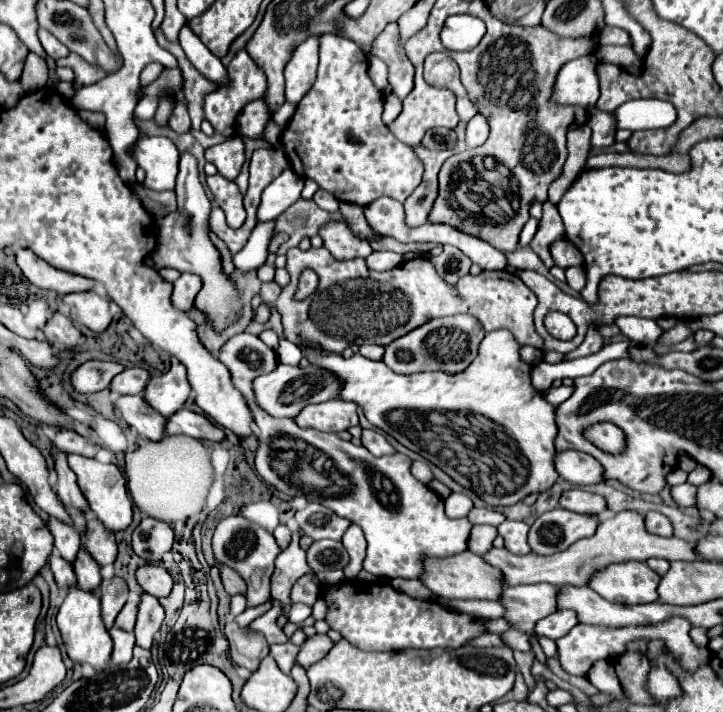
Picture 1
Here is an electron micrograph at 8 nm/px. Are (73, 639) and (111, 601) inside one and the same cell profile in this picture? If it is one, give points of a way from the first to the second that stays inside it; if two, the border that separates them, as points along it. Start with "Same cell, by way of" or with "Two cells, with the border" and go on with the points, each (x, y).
Two cells, with the border (98, 592), (101, 601), (101, 616), (104, 625), (109, 630)

